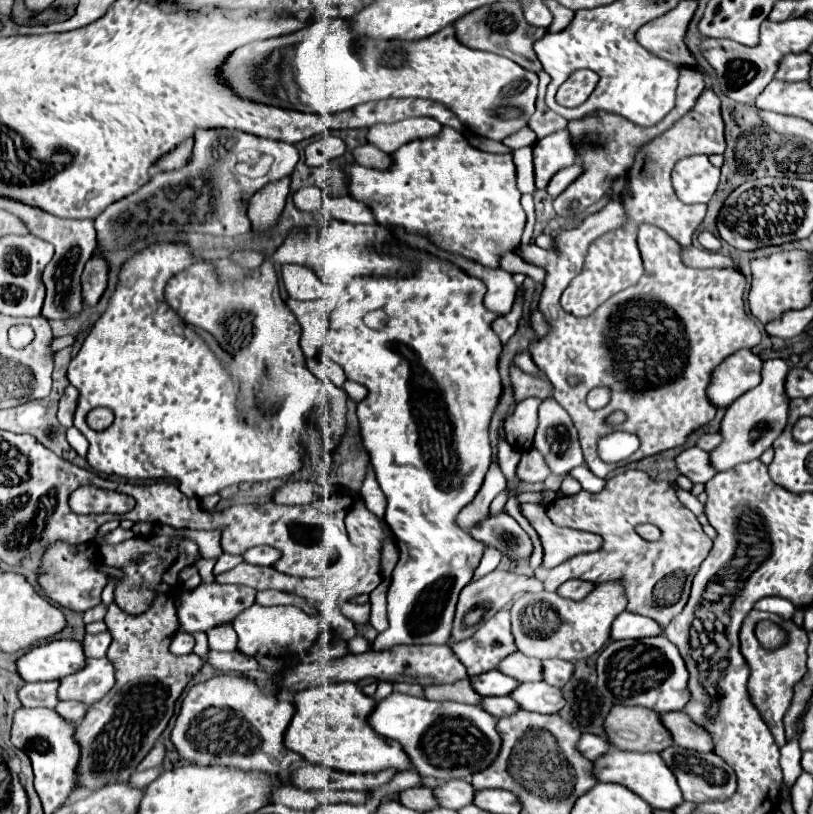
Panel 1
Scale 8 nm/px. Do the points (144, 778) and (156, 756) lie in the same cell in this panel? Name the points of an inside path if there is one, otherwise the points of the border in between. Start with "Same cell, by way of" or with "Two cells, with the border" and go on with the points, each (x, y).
Two cells, with the border (137, 771), (149, 770), (150, 768), (155, 768), (156, 766), (164, 765)

